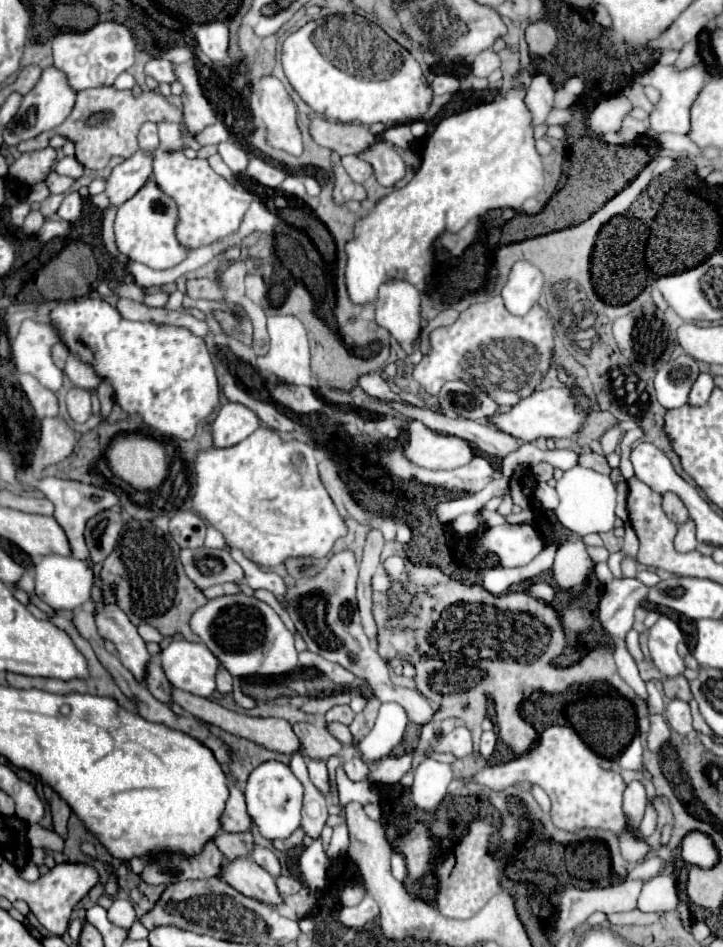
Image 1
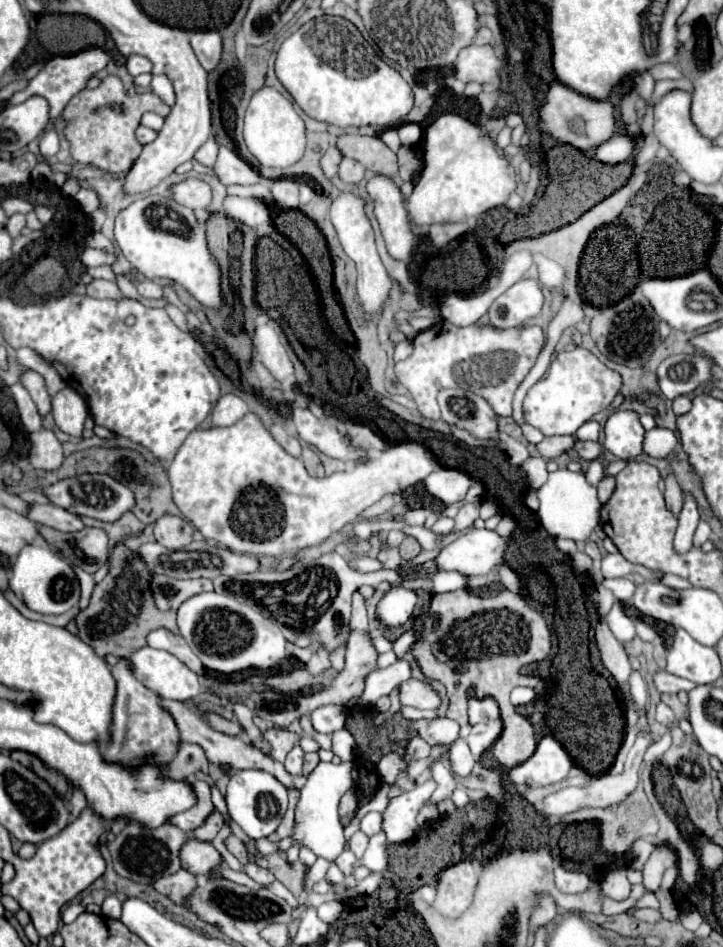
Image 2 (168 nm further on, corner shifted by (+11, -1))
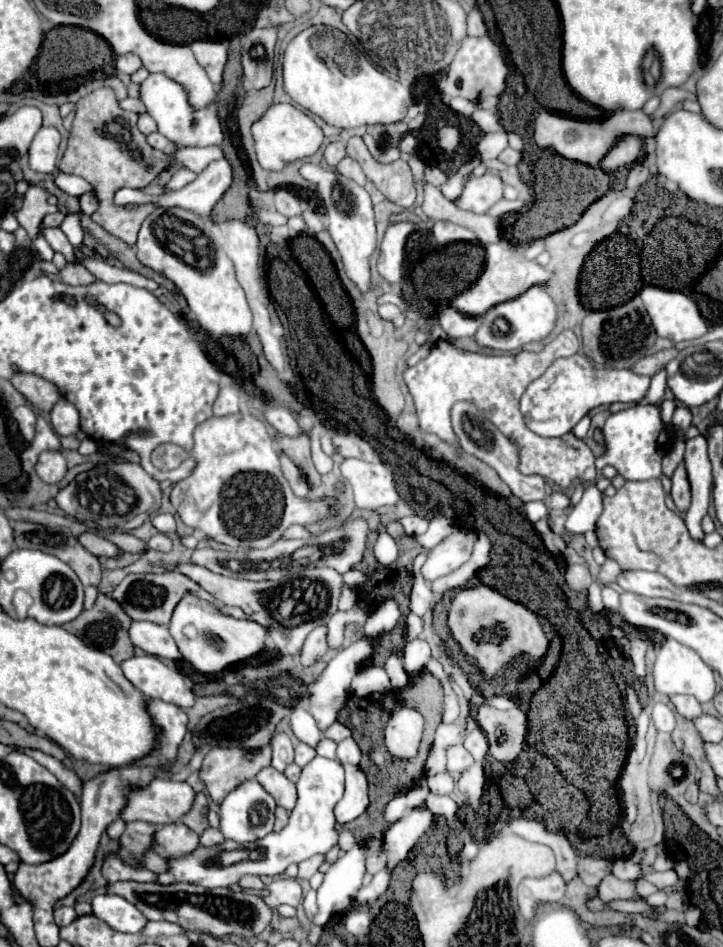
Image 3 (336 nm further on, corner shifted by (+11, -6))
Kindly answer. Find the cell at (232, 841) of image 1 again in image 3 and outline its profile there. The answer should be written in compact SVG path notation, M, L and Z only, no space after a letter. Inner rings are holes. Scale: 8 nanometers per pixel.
M198 792L194 802L192 802L192 808L190 812L186 812L180 820L192 828L196 834L202 834L206 828L208 828L208 822L206 822L206 808L208 808L208 798L204 796L204 792Z

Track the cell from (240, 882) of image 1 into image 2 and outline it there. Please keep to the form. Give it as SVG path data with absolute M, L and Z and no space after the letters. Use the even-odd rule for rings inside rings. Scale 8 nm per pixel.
M190 839L182 847L182 859L184 859L184 869L194 873L194 875L204 875L210 877L214 869L222 869L224 859L216 851L212 843L200 843L198 839Z

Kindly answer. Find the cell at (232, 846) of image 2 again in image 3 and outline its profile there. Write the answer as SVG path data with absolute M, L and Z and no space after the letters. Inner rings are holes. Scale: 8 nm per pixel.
M206 828L202 834L200 834L200 844L202 846L212 846L212 844L220 844L224 840L222 832L218 828Z

